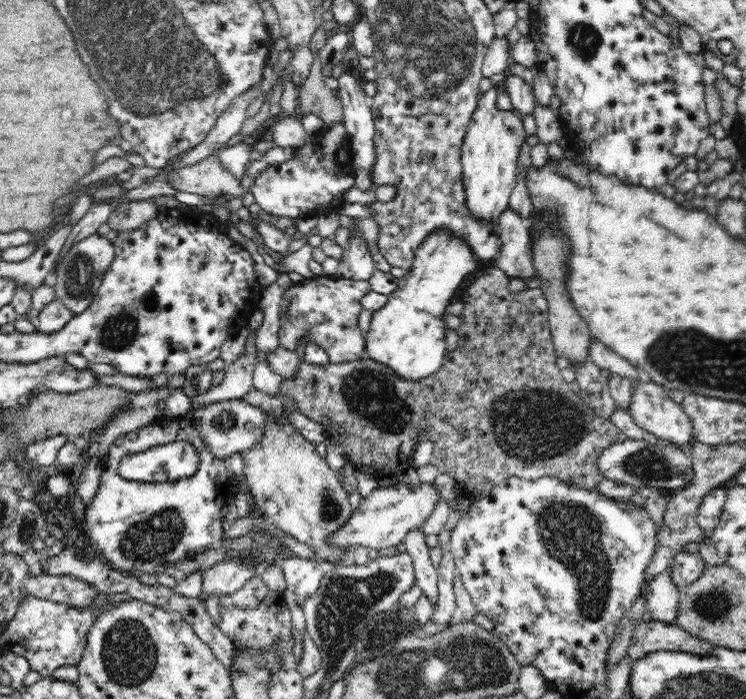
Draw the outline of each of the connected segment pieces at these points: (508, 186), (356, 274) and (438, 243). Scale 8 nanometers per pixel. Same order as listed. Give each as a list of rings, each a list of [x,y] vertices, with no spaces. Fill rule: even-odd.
[[[489,89],[481,93],[461,149],[462,182],[466,189],[468,207],[474,217],[486,217],[488,221],[496,221],[499,212],[509,205],[510,193],[516,184],[520,150],[527,138],[520,113],[514,108],[500,109],[496,105],[496,96],[496,90]]]
[[[353,232],[354,239],[351,239],[348,246],[343,249],[343,257],[338,265],[335,278],[343,278],[344,280],[369,280],[374,274],[375,267],[372,256],[368,253],[364,239]]]
[[[444,228],[429,232],[414,251],[414,260],[406,276],[399,278],[397,289],[388,296],[387,303],[373,313],[370,330],[365,336],[369,357],[392,368],[399,376],[408,380],[418,380],[436,372],[447,354],[446,329],[448,326],[444,322],[444,316],[448,314],[450,300],[454,300],[464,280],[470,278],[479,267],[478,257],[462,237]]]

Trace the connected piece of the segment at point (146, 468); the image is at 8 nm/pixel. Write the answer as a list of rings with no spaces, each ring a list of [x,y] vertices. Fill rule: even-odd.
[[[180,440],[126,455],[120,461],[118,472],[130,481],[163,484],[188,478],[198,467],[199,458],[194,447]]]

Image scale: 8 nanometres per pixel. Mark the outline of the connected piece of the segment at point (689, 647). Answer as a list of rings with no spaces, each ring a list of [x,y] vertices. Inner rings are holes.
[[[652,619],[649,623],[641,621],[636,627],[628,652],[633,661],[658,651],[708,654],[714,648],[710,642],[696,638],[678,624],[666,624]]]

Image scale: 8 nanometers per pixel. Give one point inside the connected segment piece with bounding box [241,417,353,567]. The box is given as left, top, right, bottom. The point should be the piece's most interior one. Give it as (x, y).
(295, 490)

